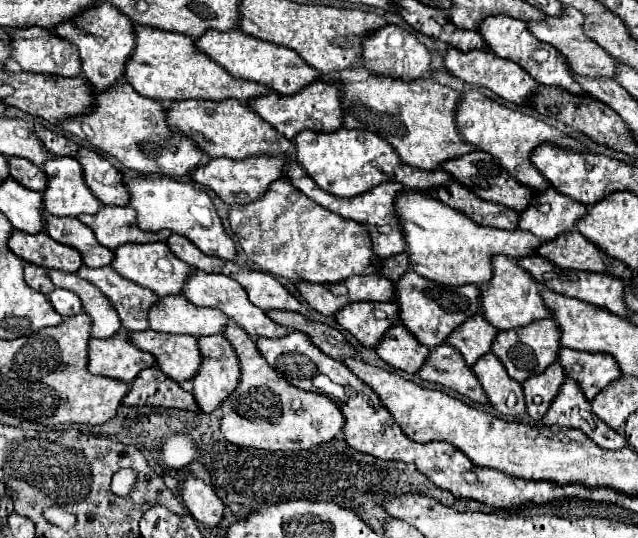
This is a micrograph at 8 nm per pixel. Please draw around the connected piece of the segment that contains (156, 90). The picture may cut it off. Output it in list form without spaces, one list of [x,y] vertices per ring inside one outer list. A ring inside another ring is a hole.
[[[133,27],[135,33],[135,49],[125,65],[125,79],[135,87],[135,91],[143,97],[153,97],[161,101],[175,101],[175,99],[237,99],[237,101],[251,101],[263,93],[267,93],[265,85],[255,81],[235,79],[229,75],[221,65],[207,59],[203,53],[197,51],[195,41],[187,35],[175,35],[169,31],[159,31],[155,27]]]

